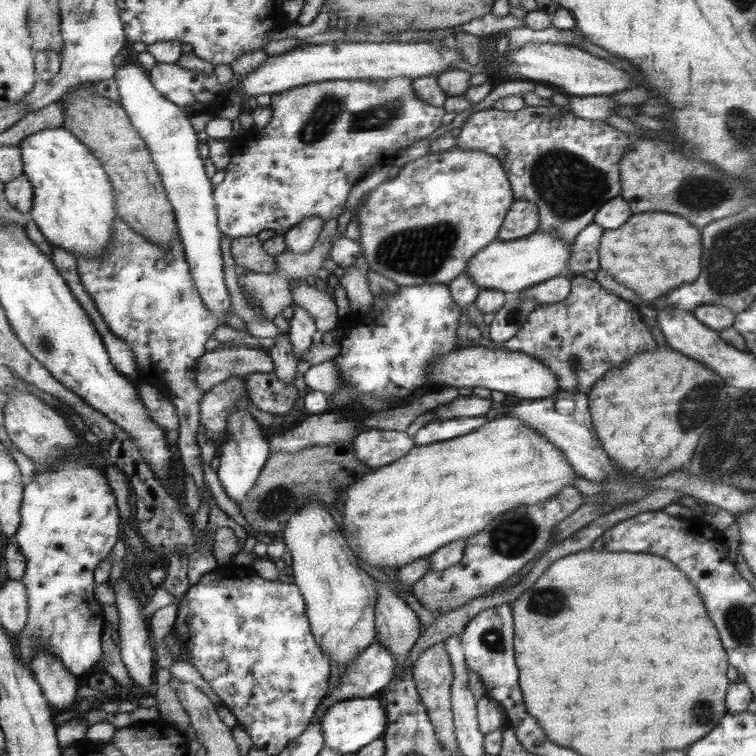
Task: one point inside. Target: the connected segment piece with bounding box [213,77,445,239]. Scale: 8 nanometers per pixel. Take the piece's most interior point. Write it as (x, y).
(322, 137)

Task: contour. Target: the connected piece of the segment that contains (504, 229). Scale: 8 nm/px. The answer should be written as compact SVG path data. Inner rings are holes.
M514 200L499 227L499 240L517 240L539 227L539 208L527 200Z

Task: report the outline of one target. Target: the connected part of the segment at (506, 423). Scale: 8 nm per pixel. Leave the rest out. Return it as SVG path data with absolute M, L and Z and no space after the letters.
M497 418L487 421L487 424L479 426L477 430L469 432L463 436L458 436L449 440L444 440L438 443L431 443L427 446L415 445L411 450L402 456L401 459L374 469L371 473L367 473L363 477L357 479L349 490L345 491L345 502L339 502L339 510L341 514L341 526L343 527L342 536L346 538L346 544L349 546L352 553L365 560L365 564L373 566L373 568L395 568L403 567L405 564L411 563L413 560L427 557L435 553L439 548L449 545L451 542L459 540L467 540L471 536L477 535L479 531L483 531L486 525L495 518L500 517L507 510L518 508L521 504L525 506L533 506L547 502L549 496L553 496L559 488L567 486L571 482L571 478L575 478L573 468L569 466L569 462L563 458L563 452L559 452L559 448L555 450L555 446L551 442L547 442L543 436L539 436L535 430L527 428L523 422L519 422L517 418Z

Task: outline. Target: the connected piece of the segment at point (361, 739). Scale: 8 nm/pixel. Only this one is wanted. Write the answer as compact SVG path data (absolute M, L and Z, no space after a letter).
M349 698L331 704L325 714L321 716L320 724L323 733L323 746L329 747L343 755L361 751L367 744L381 738L386 730L386 708L380 698Z

